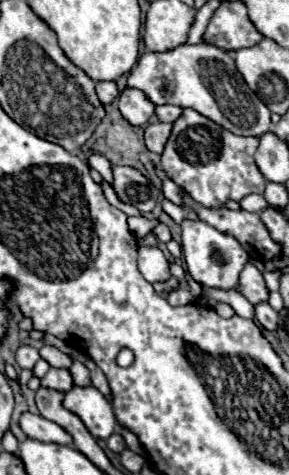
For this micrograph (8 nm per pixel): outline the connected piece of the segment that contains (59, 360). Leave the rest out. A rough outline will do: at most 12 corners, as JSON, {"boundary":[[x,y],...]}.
{"boundary":[[44,345],[39,354],[50,366],[70,368],[72,360],[58,348]]}

